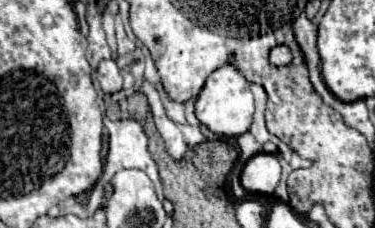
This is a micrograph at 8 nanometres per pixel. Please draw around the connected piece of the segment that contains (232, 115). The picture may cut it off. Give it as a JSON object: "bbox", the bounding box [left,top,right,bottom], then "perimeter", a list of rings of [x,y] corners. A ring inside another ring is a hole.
{"bbox":[194,63,254,137],"perimeter":[[[226,63],[224,67],[216,69],[206,79],[206,85],[202,87],[202,91],[196,99],[194,111],[196,111],[198,121],[202,125],[206,125],[210,131],[228,135],[228,137],[242,135],[248,131],[248,127],[252,123],[252,113],[254,113],[254,97],[250,91],[250,83],[244,79],[244,75],[232,63]]]}

